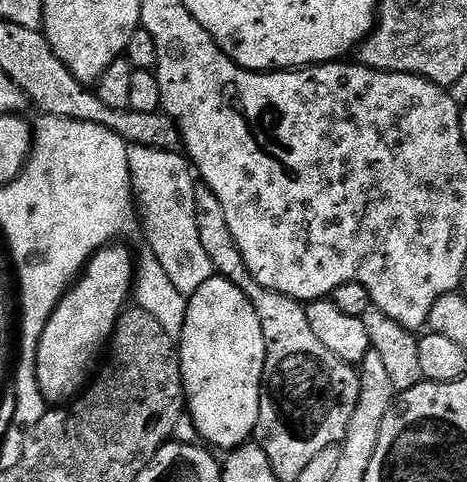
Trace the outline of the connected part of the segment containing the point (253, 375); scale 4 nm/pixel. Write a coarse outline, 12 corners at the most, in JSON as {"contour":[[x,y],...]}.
{"contour":[[220,276],[188,295],[187,417],[232,452],[254,437],[265,337]]}

